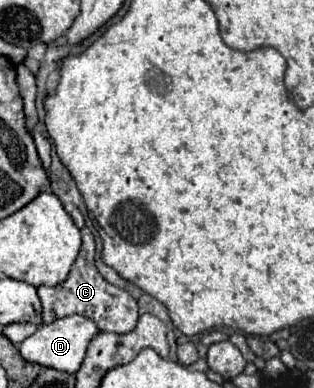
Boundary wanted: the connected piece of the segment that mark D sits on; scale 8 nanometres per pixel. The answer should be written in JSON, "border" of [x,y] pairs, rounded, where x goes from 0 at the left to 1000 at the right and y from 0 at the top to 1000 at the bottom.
{"border":[[[207,814],[207,820],[182,820],[162,835],[131,835],[111,861],[99,861],[61,897],[67,918],[86,933],[105,938],[131,938],[150,948],[182,948],[201,959],[245,959],[258,948],[258,933],[271,923],[277,892],[290,887],[290,876],[315,861],[315,845],[296,825],[271,820],[271,814]]]}

